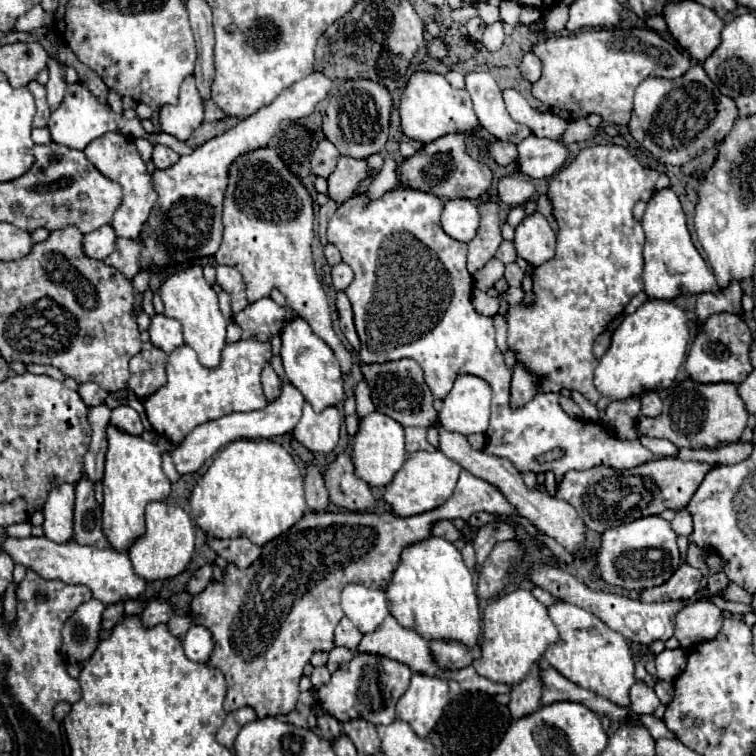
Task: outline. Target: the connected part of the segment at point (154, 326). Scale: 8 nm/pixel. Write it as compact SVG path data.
M154 314L152 316L148 332L150 332L150 340L158 348L162 348L166 354L170 354L172 350L176 350L184 344L180 322L174 320L174 318L168 318L164 314Z

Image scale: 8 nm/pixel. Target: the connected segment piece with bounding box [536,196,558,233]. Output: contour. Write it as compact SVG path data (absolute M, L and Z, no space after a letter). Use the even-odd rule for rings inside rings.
M538 196L538 212L540 214L544 214L544 218L548 218L548 222L550 222L550 226L552 226L552 230L557 233L558 232L558 224L556 224L556 220L554 220L554 216L552 216L552 204L550 204L550 200L548 200L548 196Z

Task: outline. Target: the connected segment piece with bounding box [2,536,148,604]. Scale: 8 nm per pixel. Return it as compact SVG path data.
M6 538L2 542L2 550L14 558L14 564L24 564L32 568L46 580L62 580L66 584L84 584L92 590L94 598L102 604L116 604L124 600L136 600L140 594L146 592L148 582L140 578L126 552L116 552L114 548L98 550L94 546L82 546L76 542L52 542L48 538Z

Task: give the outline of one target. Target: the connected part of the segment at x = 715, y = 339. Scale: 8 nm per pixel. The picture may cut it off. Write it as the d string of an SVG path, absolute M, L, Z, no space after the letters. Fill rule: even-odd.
M728 312L710 314L706 322L700 324L700 332L696 334L688 350L686 372L690 374L694 382L700 382L700 384L714 384L714 382L740 384L754 370L750 364L752 344L754 344L752 332L742 318L738 318L736 314L728 314Z

